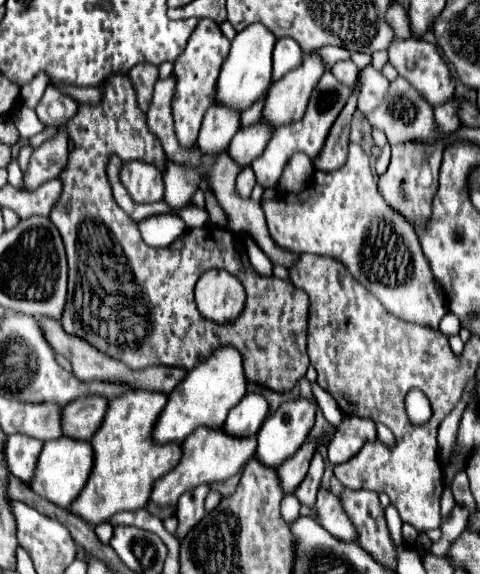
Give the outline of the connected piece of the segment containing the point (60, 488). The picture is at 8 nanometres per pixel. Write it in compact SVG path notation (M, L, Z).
M61 436L59 440L49 440L49 442L45 442L45 446L39 454L35 476L31 480L31 490L35 494L43 496L45 500L51 500L53 504L59 504L61 508L69 508L71 502L83 490L83 486L89 478L91 466L93 466L93 450L91 450L89 442L73 440L73 438L65 438L65 436Z

